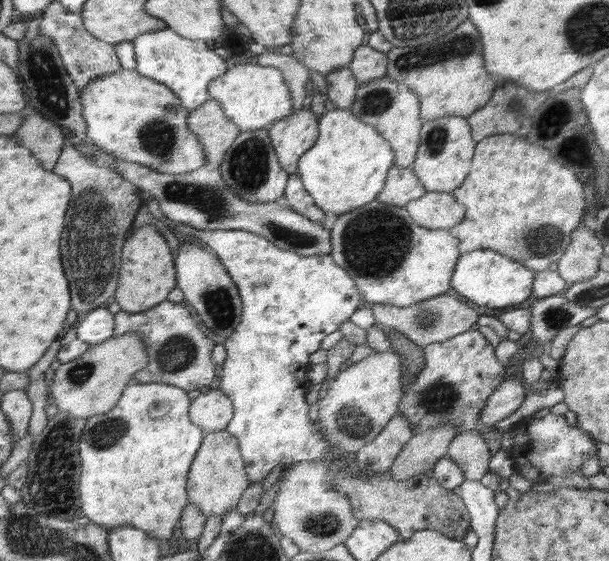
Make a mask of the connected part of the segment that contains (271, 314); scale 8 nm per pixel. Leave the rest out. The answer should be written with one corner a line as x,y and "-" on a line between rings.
197,229
191,233
221,259
241,294
241,323
233,335
222,341
227,357
220,367
219,389
234,404
234,417
224,430
238,438
251,484
268,483
267,475
277,465
282,468
285,463
319,460
329,449
327,443
309,445
309,437
315,433
315,429
309,421
309,403
305,401
309,381
301,375
311,369
309,355
319,349
323,337
339,330
340,325
353,315
353,311
357,311
361,293
347,270
330,255
303,257
302,254
285,250
267,241
267,238
243,229

